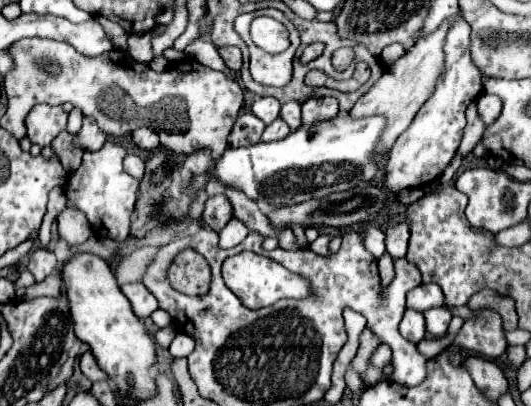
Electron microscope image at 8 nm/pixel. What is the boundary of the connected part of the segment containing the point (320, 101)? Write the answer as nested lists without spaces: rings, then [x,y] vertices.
[[[309,98],[307,102],[303,102],[303,112],[301,112],[301,120],[303,124],[313,124],[319,120],[329,120],[333,116],[337,116],[339,106],[335,98]]]

